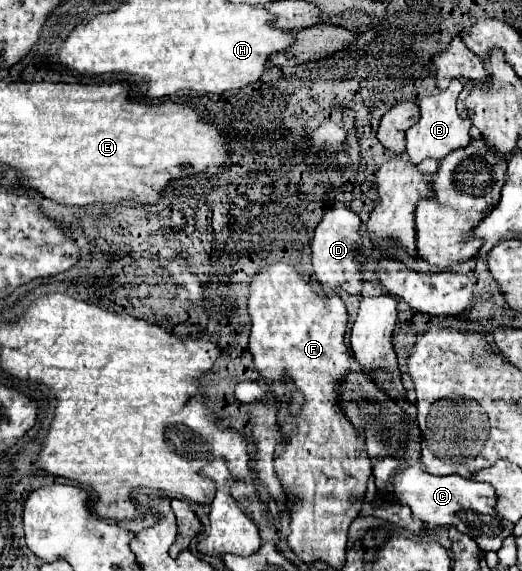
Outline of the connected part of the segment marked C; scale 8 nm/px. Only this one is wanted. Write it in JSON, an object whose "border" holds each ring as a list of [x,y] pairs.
{"border":[[[383,458],[373,462],[373,476],[379,490],[387,490],[391,486],[391,492],[385,492],[385,498],[391,502],[399,502],[411,508],[413,518],[423,520],[427,526],[457,526],[457,530],[469,534],[475,538],[481,550],[499,550],[501,548],[501,536],[499,534],[487,534],[475,526],[477,516],[495,516],[495,488],[491,484],[481,484],[471,478],[461,478],[459,474],[451,476],[433,476],[427,470],[423,470],[421,460],[401,460],[401,458]]]}

